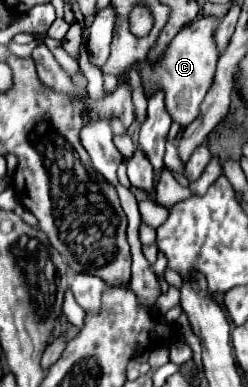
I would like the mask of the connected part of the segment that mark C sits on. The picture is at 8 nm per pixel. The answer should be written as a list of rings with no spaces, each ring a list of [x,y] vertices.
[[[200,16],[194,22],[190,22],[186,28],[182,28],[174,40],[168,44],[164,58],[156,66],[148,66],[148,62],[142,64],[142,84],[146,90],[146,96],[154,92],[154,88],[164,88],[166,92],[166,108],[174,122],[180,126],[188,126],[200,112],[200,104],[212,84],[214,72],[216,72],[216,60],[218,60],[218,48],[214,42],[218,18],[214,16]]]

